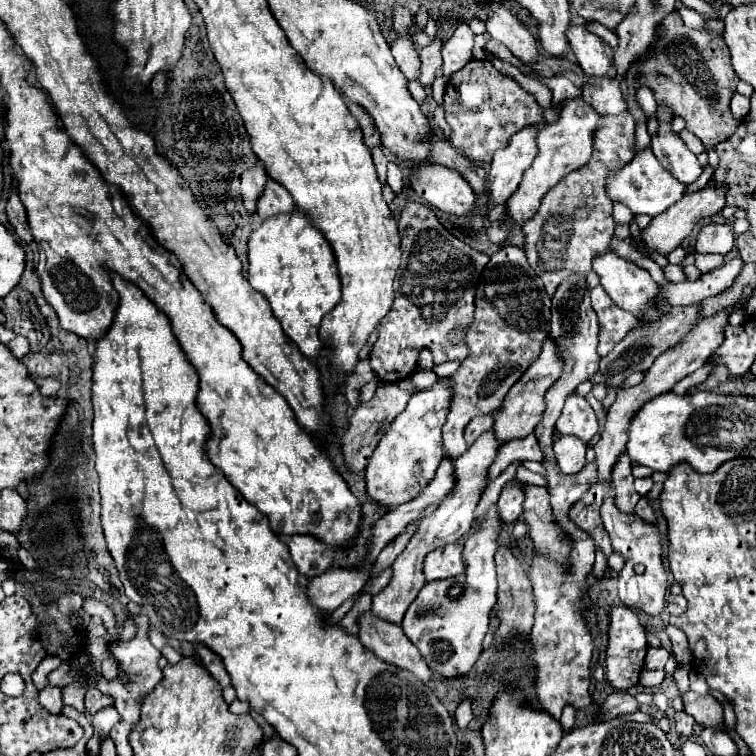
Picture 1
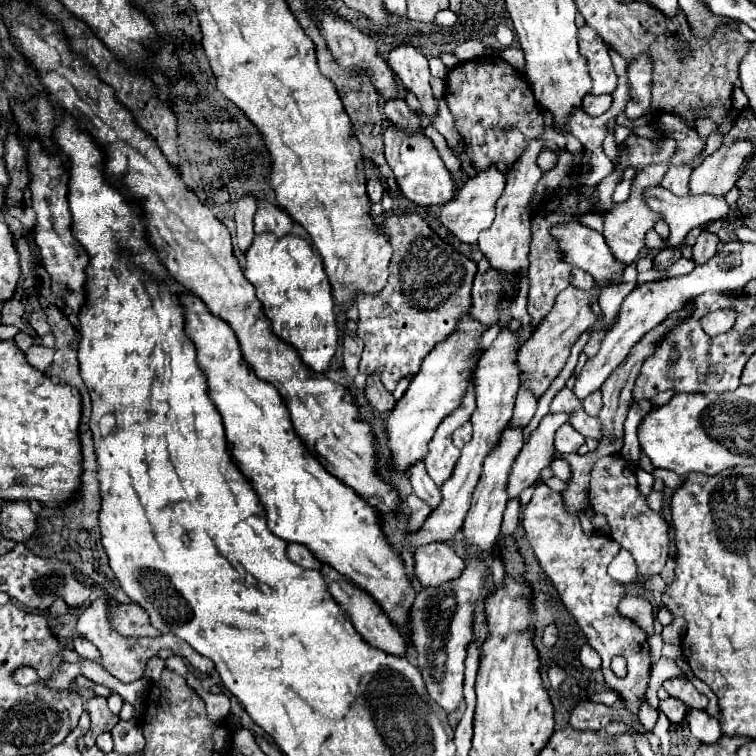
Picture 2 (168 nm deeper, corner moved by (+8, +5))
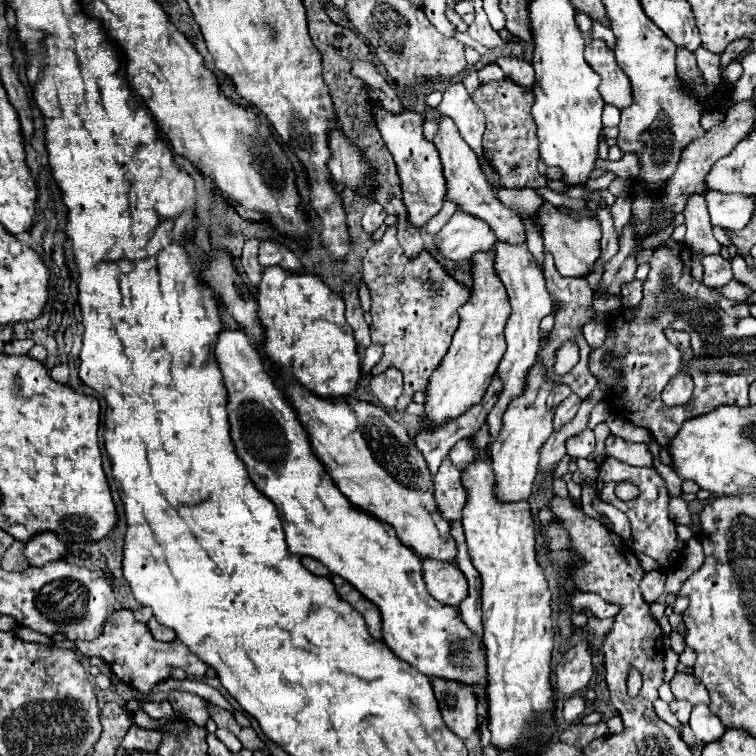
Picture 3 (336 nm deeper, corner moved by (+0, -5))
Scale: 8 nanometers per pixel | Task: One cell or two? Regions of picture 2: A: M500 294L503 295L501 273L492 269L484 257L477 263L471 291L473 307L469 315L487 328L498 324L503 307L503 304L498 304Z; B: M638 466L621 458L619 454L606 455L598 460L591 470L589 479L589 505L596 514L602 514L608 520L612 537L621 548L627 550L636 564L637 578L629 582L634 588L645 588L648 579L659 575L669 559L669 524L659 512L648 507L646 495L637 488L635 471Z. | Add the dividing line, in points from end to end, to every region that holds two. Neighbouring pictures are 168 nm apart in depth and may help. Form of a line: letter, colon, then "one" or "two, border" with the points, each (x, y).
A: one
B: one

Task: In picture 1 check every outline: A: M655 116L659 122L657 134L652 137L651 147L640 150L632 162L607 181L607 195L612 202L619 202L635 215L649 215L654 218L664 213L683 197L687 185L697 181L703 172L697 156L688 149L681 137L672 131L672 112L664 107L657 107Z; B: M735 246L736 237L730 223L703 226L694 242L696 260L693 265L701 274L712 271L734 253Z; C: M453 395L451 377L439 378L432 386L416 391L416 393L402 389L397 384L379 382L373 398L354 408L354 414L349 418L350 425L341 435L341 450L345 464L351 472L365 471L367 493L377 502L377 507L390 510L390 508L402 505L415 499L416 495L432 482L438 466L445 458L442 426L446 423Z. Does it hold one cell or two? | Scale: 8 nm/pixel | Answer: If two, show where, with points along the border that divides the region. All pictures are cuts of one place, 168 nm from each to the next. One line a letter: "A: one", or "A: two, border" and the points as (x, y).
A: two, border (650, 147), (651, 153), (659, 164), (685, 186)
B: two, border (695, 253), (716, 253), (722, 254), (725, 257)
C: two, border (413, 392), (403, 409), (391, 421), (378, 440), (366, 461), (365, 470)

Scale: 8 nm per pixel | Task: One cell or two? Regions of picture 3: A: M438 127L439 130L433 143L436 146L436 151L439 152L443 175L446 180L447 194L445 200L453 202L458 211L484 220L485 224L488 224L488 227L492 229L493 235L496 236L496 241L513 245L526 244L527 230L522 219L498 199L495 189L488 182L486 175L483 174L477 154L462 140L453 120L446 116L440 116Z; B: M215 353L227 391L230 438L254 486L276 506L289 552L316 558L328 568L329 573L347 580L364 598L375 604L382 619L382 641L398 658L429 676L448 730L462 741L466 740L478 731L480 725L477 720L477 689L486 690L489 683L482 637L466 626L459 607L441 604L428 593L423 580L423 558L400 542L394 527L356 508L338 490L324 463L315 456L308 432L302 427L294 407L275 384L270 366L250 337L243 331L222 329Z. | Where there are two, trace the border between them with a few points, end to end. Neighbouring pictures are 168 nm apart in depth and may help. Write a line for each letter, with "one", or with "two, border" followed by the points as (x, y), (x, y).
A: one
B: two, border (431, 679), (437, 677), (463, 683), (475, 694)

